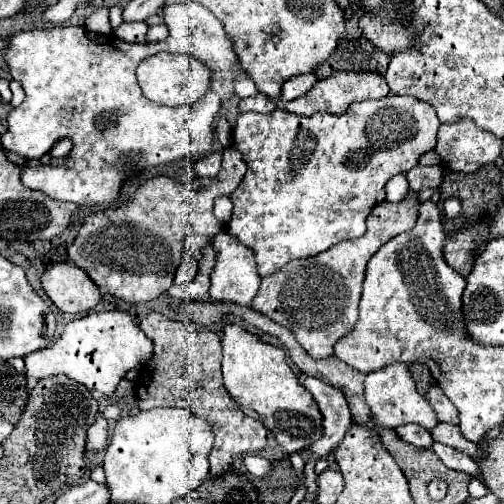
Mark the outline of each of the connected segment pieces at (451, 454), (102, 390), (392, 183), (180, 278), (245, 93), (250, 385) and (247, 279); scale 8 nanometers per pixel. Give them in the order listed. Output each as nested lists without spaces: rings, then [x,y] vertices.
[[[432,443],[432,451],[438,455],[438,459],[442,459],[448,467],[452,469],[460,469],[464,473],[470,473],[472,477],[480,479],[480,467],[476,465],[476,461],[472,461],[470,457],[466,457],[462,451],[456,451],[452,447],[446,447],[442,443]]]
[[[100,311],[68,323],[60,339],[48,347],[26,355],[28,377],[42,379],[50,375],[68,375],[88,387],[94,397],[112,397],[116,385],[130,369],[142,367],[152,353],[150,339],[138,329],[138,323],[124,311]]]
[[[394,175],[388,179],[386,183],[386,201],[390,203],[398,203],[400,199],[404,199],[408,191],[408,181],[404,175]]]
[[[186,255],[176,277],[174,277],[174,285],[184,285],[186,281],[190,281],[194,275],[198,273],[198,263],[192,259],[192,255]]]
[[[242,75],[240,77],[240,81],[236,83],[236,93],[238,93],[238,97],[252,97],[252,95],[258,95],[260,91],[256,89],[256,85],[250,81],[250,77],[248,75]]]
[[[224,325],[222,355],[222,375],[226,391],[234,397],[234,401],[246,415],[262,419],[264,427],[274,433],[278,445],[286,453],[302,451],[320,437],[320,409],[312,395],[296,379],[280,347],[260,341],[258,335],[242,329],[240,325]]]
[[[220,231],[218,235],[212,237],[212,247],[216,251],[216,261],[214,261],[214,269],[210,273],[210,297],[214,301],[226,301],[226,303],[238,303],[238,305],[252,305],[252,299],[256,295],[256,291],[260,287],[260,275],[258,275],[258,265],[256,265],[256,257],[250,251],[250,247],[242,245],[240,241],[236,241],[236,237],[232,237],[226,231]]]

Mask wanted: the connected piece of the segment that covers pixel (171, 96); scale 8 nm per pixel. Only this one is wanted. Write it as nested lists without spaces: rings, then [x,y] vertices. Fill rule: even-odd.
[[[158,53],[138,65],[138,85],[144,97],[162,105],[192,105],[202,97],[202,93],[206,93],[208,75],[210,71],[200,61],[186,55]]]

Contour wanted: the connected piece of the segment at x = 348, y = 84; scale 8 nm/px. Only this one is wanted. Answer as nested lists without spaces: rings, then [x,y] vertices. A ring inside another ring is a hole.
[[[334,71],[330,77],[320,79],[310,93],[290,101],[284,105],[286,111],[296,113],[296,115],[304,115],[310,117],[314,113],[332,113],[332,115],[340,115],[346,113],[346,109],[356,103],[356,101],[366,101],[366,99],[382,99],[390,93],[386,79],[376,73],[376,71]]]

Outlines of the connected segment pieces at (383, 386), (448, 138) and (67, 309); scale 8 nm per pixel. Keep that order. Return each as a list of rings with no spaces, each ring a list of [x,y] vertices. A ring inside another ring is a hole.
[[[398,361],[398,363],[386,365],[384,369],[368,373],[366,381],[364,381],[364,387],[366,387],[366,391],[364,391],[366,403],[372,411],[372,419],[378,427],[396,429],[404,423],[418,423],[418,425],[426,427],[428,431],[432,431],[434,425],[438,423],[438,417],[434,415],[432,405],[428,405],[430,401],[418,392],[414,379],[410,377],[410,371],[408,371],[406,363]]]
[[[462,117],[454,123],[440,125],[438,141],[436,141],[436,147],[434,147],[434,151],[440,155],[444,167],[450,169],[450,171],[458,171],[458,173],[476,173],[484,165],[494,163],[500,157],[500,149],[502,149],[502,139],[498,139],[496,135],[492,135],[488,131],[482,131],[468,117]]]
[[[58,263],[46,269],[42,287],[52,303],[64,313],[86,313],[102,299],[98,285],[74,263]]]

